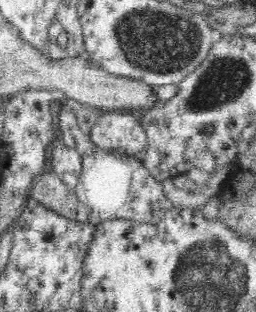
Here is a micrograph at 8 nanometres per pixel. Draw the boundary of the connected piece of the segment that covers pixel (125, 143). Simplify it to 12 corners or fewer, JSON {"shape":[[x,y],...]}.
{"shape":[[99,113],[87,132],[99,148],[144,153],[148,138],[138,113]]}

